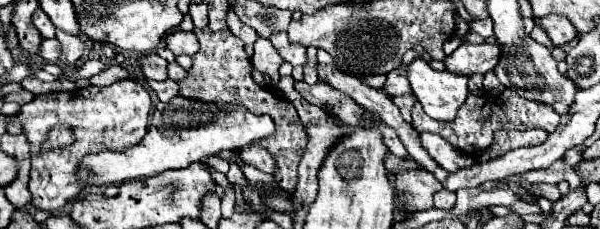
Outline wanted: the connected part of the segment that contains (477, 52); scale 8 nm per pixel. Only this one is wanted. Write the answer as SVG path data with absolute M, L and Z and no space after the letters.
M496 42L462 44L450 56L446 56L444 66L452 74L472 76L476 72L486 74L486 72L494 70L498 60L500 60L500 46Z

